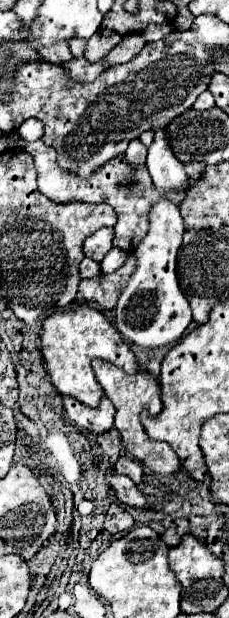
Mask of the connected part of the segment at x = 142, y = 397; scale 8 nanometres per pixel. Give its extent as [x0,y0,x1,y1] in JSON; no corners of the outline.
[91,360,181,474]

